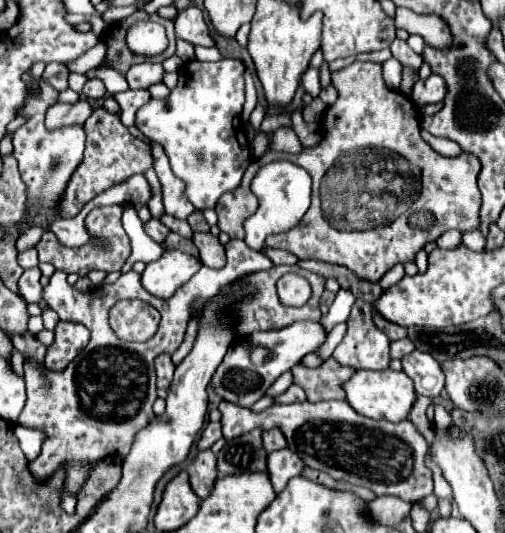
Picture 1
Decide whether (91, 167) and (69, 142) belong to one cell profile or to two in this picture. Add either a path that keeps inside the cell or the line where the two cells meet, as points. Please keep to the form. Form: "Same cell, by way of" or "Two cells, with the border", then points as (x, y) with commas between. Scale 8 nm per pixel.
Two cells, with the border (62, 218), (63, 197), (66, 195), (71, 177), (74, 176), (75, 171), (78, 170), (79, 165), (84, 159), (87, 140), (84, 125)

